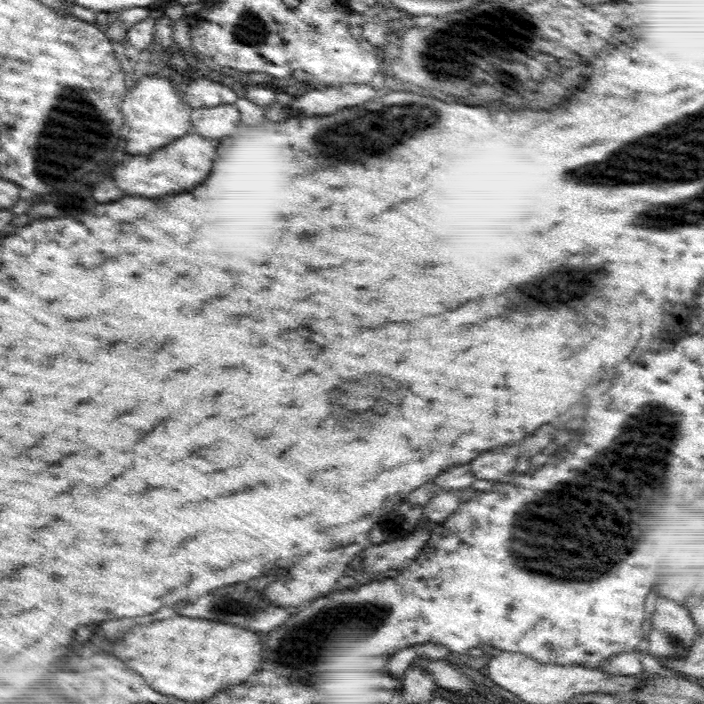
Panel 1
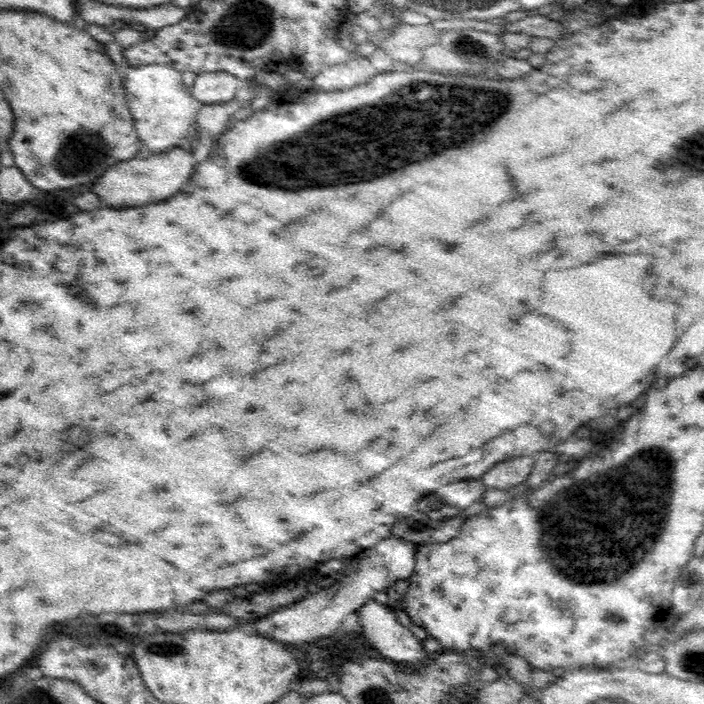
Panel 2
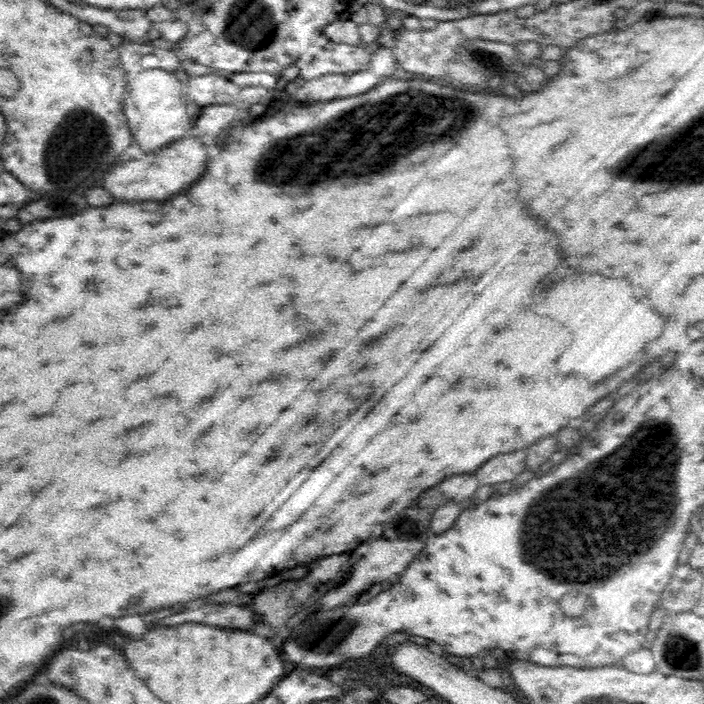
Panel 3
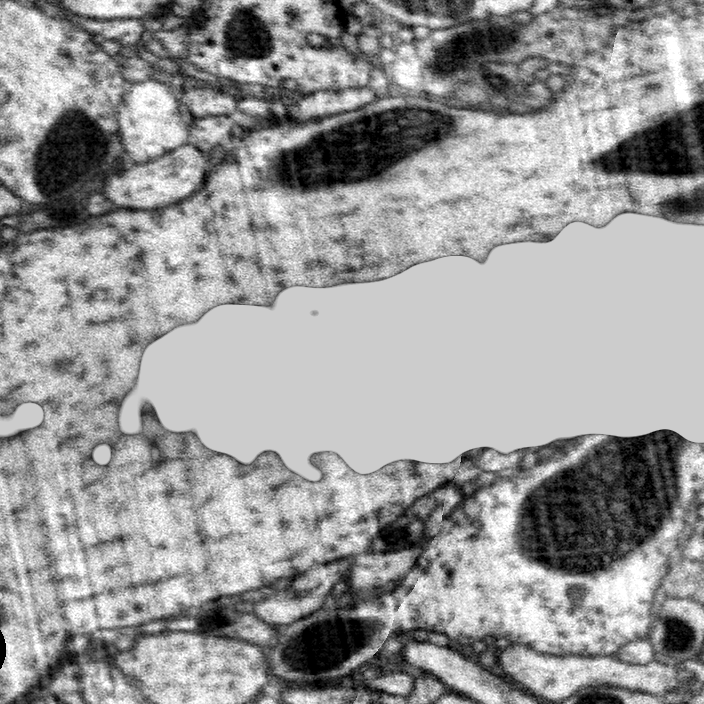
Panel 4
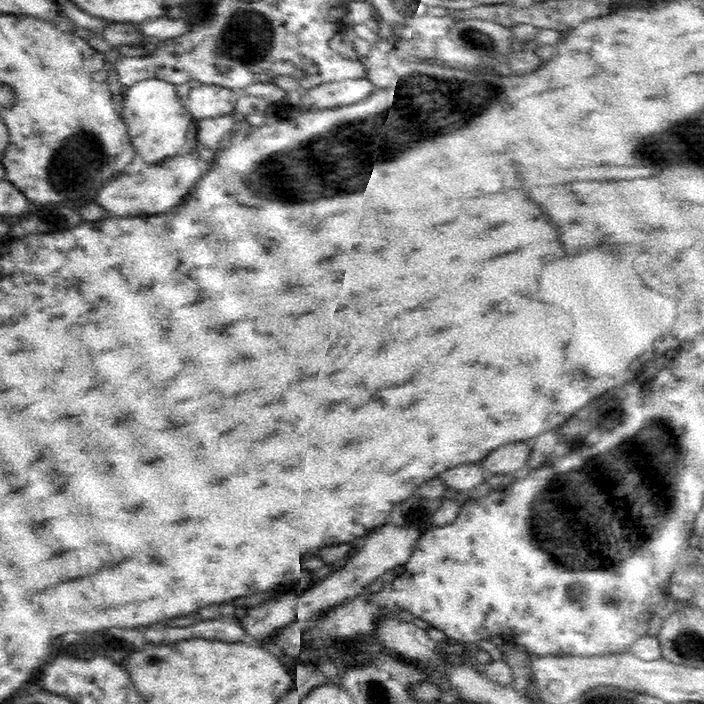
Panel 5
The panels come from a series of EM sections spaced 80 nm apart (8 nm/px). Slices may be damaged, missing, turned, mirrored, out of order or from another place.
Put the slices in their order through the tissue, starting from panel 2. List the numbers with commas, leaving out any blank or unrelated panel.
2, 5, 3, 4, 1

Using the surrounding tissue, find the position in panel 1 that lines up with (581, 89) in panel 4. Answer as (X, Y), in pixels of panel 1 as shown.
(585, 79)

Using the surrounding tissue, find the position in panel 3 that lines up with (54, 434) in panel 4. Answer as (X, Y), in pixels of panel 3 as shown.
(58, 424)

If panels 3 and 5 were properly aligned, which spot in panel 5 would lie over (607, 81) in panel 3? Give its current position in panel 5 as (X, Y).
(609, 68)

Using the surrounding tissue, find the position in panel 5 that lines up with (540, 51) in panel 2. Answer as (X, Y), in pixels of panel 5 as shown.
(542, 38)

